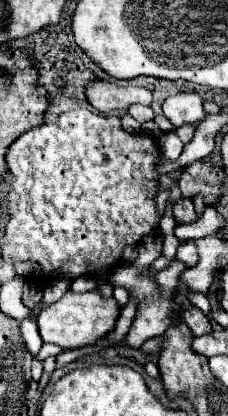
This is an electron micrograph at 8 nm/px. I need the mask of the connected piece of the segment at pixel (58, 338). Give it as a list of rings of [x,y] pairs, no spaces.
[[[106,271],[100,272],[96,282],[95,291],[89,291],[89,293],[67,291],[59,301],[55,301],[53,305],[45,307],[39,313],[37,325],[39,325],[39,333],[41,333],[43,343],[55,343],[65,351],[67,349],[81,349],[81,347],[95,345],[99,339],[103,339],[115,327],[115,321],[119,317],[119,305],[113,297],[109,297],[109,299],[101,297],[98,289],[100,285],[108,282]]]

